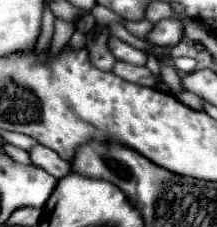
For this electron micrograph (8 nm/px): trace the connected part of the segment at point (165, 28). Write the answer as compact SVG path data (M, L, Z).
M164 18L154 24L154 28L148 32L148 42L154 46L176 46L184 38L184 28L176 18Z

